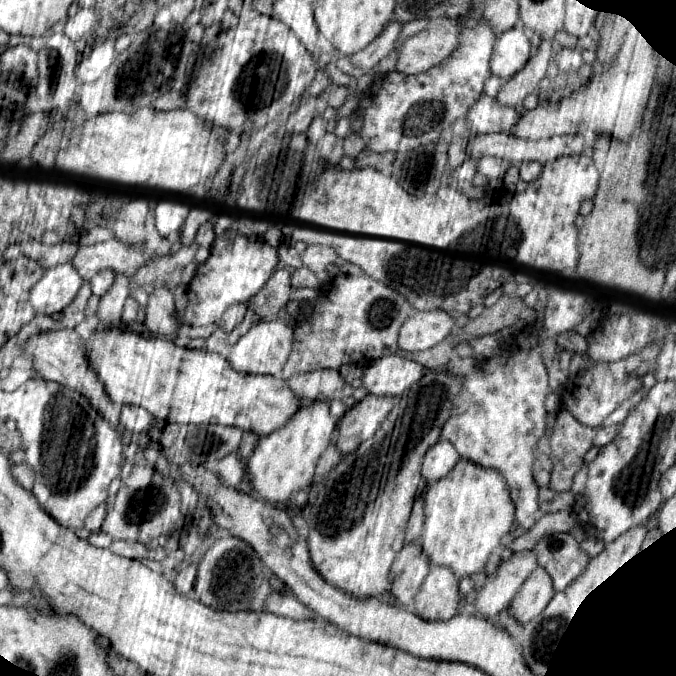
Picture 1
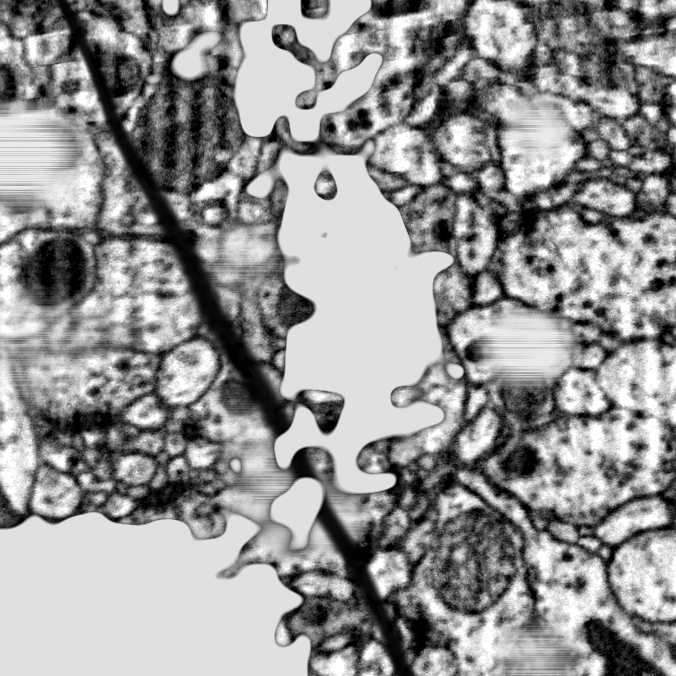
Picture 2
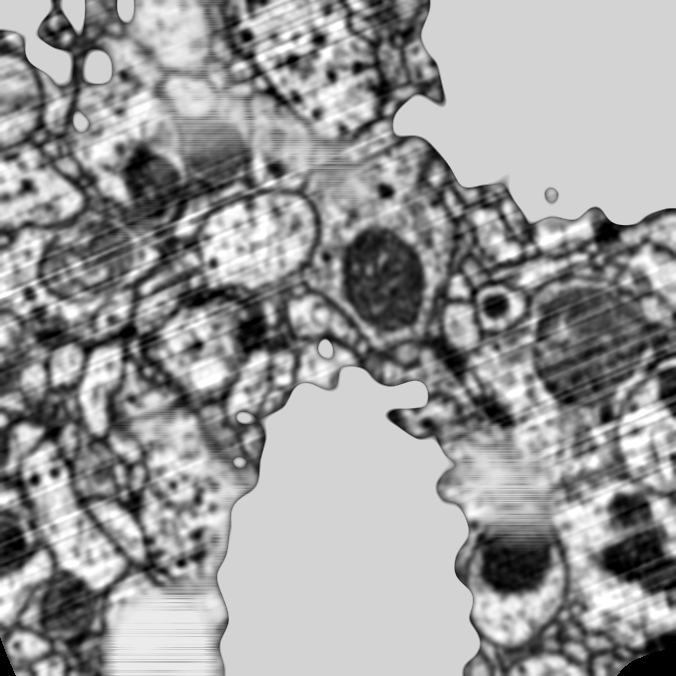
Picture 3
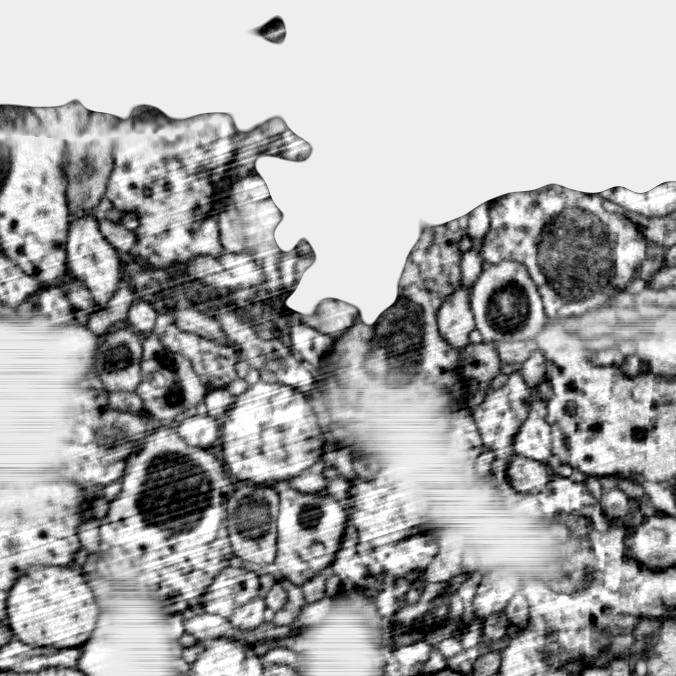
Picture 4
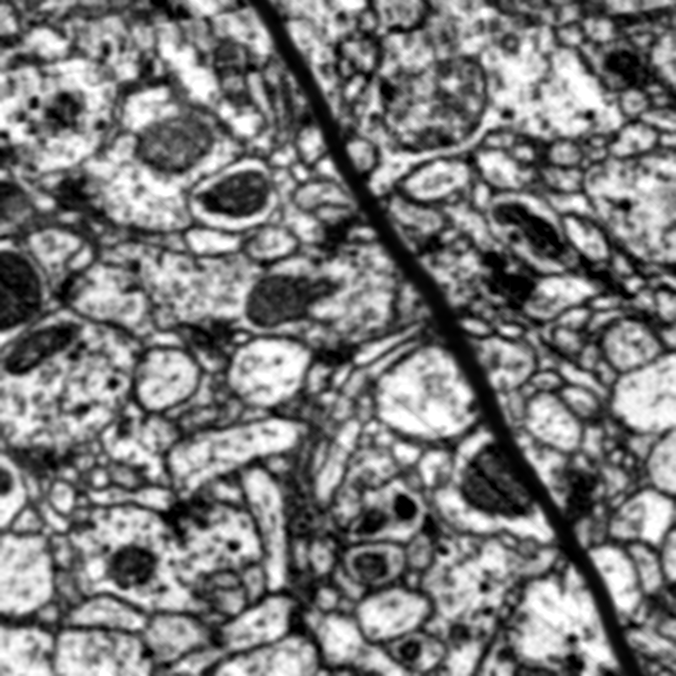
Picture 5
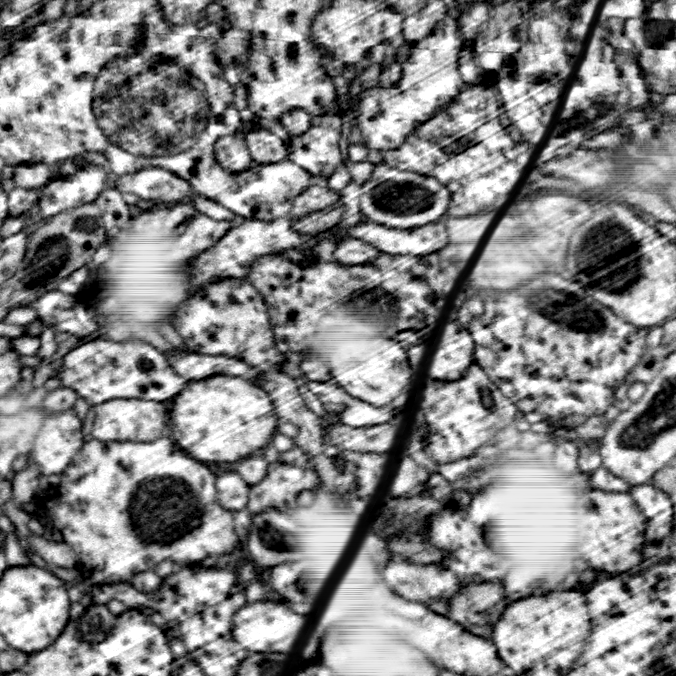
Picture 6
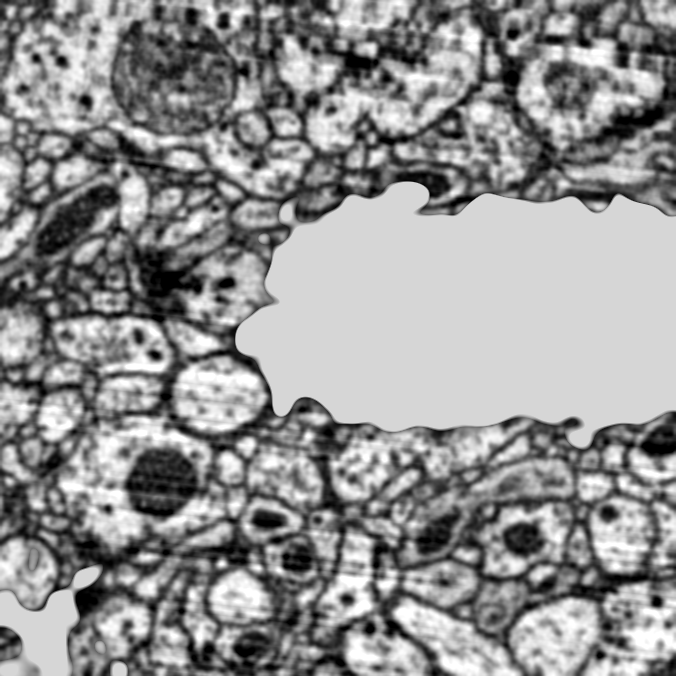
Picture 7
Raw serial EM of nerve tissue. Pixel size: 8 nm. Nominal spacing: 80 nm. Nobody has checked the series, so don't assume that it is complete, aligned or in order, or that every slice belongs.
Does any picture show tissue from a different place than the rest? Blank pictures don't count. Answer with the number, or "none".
1

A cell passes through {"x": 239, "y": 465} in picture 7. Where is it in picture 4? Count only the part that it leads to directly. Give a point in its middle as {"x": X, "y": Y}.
{"x": 200, "y": 431}

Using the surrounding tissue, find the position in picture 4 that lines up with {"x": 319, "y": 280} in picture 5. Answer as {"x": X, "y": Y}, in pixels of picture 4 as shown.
{"x": 406, "y": 362}

